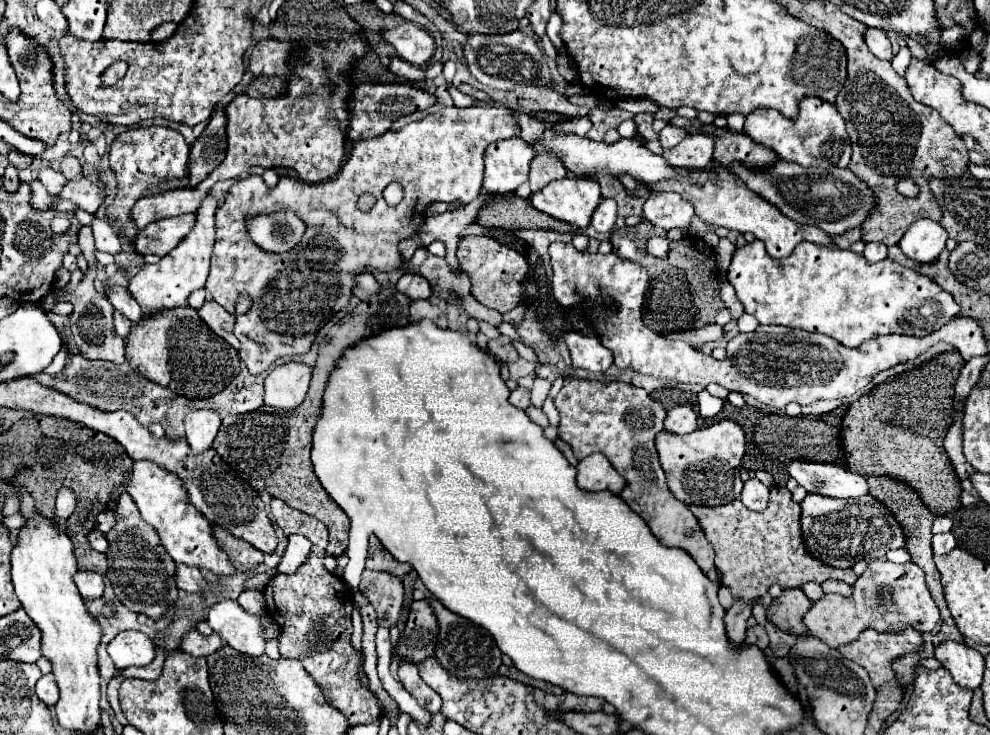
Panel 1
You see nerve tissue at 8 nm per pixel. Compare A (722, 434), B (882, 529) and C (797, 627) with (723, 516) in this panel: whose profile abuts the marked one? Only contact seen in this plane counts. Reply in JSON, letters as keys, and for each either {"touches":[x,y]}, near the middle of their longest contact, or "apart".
{"A":{"touches":[714,505]},"B":{"touches":[807,548]},"C":{"touches":[792,587]}}

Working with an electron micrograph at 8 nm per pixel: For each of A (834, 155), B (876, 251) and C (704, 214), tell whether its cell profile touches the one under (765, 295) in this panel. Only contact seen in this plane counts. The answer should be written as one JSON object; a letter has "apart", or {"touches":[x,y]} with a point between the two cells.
{"A":"apart","B":{"touches":[872,262]},"C":{"touches":[776,257]}}

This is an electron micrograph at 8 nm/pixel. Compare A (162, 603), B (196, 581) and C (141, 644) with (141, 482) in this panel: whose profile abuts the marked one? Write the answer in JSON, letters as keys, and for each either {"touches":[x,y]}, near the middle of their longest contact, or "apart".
{"A":{"touches":[151,525]},"B":{"touches":[189,565]},"C":"apart"}

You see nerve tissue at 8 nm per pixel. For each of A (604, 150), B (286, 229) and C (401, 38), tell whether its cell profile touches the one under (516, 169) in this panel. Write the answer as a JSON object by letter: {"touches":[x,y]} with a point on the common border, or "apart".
{"A":{"touches":[533,149]},"B":"apart","C":"apart"}

